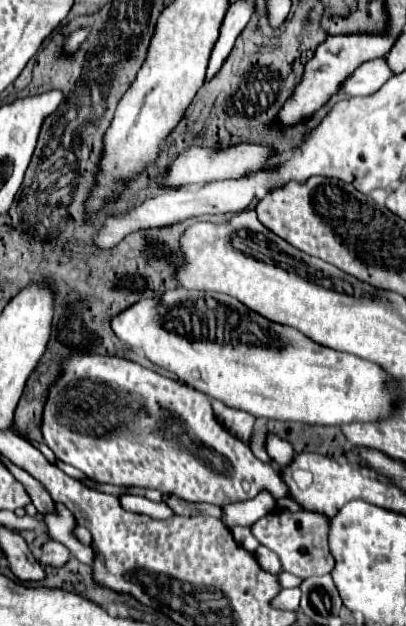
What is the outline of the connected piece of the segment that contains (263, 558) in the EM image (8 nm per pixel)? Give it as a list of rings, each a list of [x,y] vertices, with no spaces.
[[[260,547],[256,551],[256,559],[262,565],[262,569],[266,569],[266,571],[270,571],[274,575],[280,575],[282,573],[282,563],[280,563],[280,559],[278,559],[278,555],[274,551],[270,551],[266,547]]]

